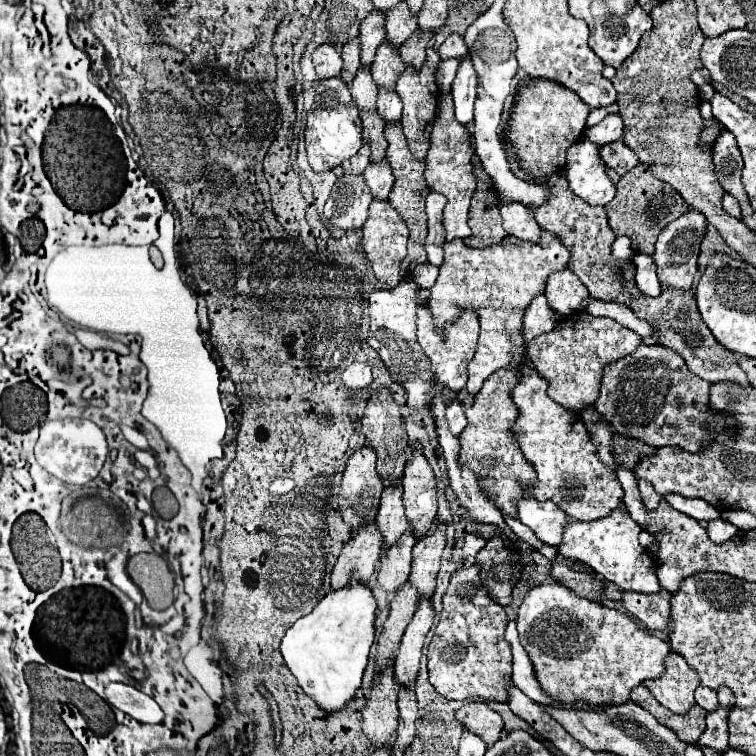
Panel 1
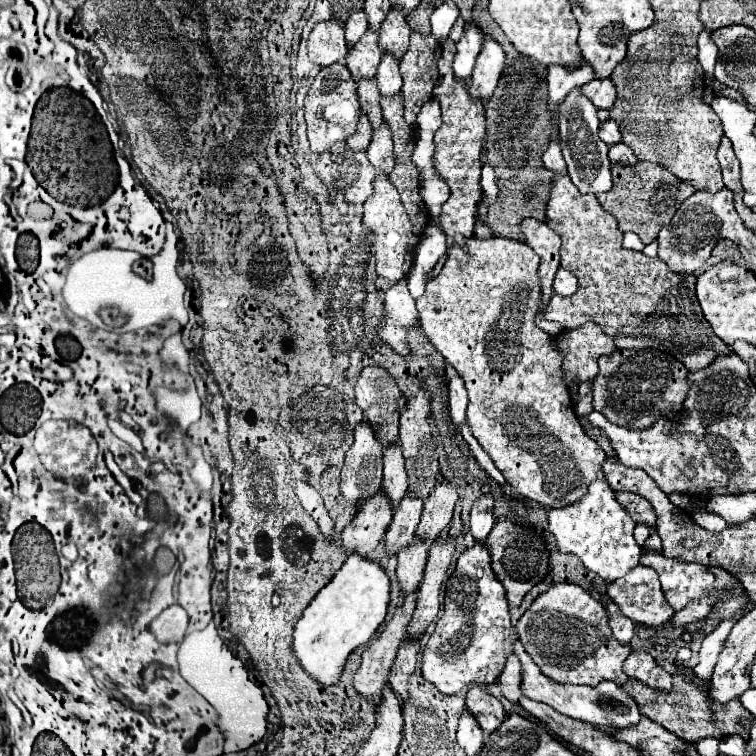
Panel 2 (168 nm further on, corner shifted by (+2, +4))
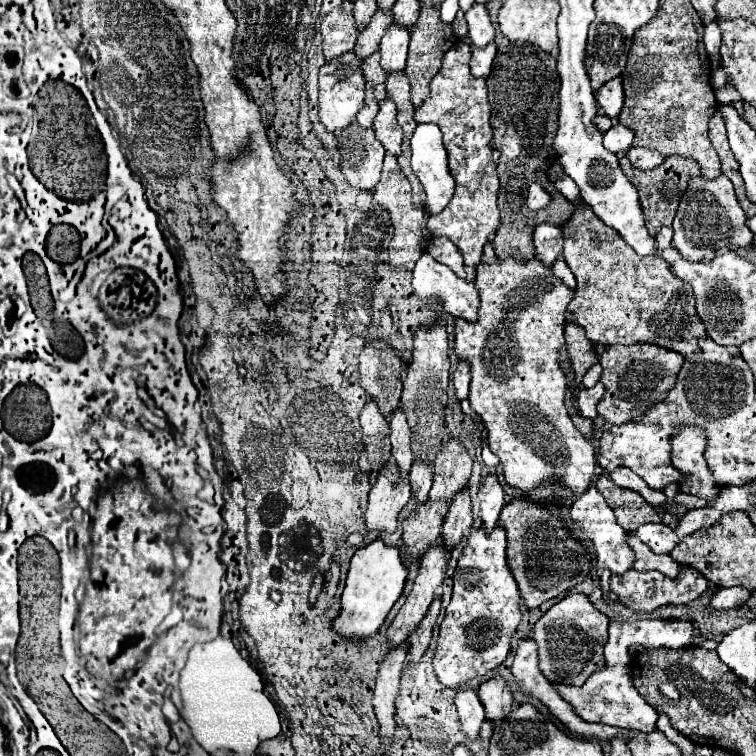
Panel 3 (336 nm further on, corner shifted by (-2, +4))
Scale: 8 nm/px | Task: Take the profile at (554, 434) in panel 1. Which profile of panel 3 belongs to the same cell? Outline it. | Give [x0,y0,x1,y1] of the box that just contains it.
[455,258,599,494]

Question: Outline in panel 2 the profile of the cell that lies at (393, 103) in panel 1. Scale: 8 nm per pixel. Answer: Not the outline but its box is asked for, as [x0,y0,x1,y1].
[375,54,403,96]

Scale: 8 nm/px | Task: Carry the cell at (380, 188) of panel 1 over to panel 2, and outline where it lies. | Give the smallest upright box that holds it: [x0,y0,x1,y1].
[367,124,393,174]

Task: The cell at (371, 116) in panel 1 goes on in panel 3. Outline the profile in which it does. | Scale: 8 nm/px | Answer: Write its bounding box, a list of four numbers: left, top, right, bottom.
[363,52,387,102]

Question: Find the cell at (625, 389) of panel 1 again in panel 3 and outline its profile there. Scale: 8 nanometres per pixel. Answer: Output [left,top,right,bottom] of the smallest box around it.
[599,344,683,424]

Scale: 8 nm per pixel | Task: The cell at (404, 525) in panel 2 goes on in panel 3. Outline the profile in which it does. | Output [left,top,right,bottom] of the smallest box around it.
[409,458,433,504]

